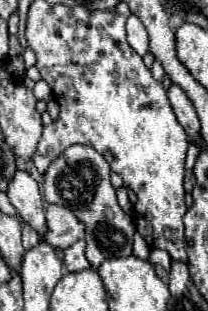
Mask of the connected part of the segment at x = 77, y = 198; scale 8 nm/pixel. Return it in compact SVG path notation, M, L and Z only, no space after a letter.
M72 144L64 154L52 160L44 172L44 198L50 204L64 204L86 224L86 258L98 268L108 258L132 254L136 222L116 202L116 190L110 184L110 166L92 146Z

